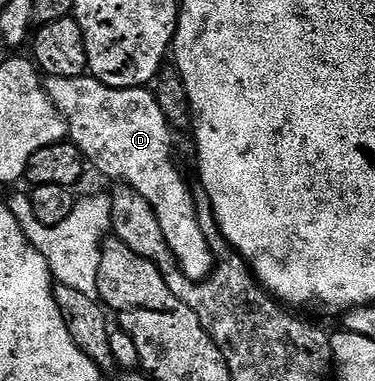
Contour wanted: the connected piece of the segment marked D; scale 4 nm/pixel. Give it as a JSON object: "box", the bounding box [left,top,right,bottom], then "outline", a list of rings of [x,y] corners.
{"box":[43,76,212,282],"outline":[[[85,76],[82,78],[50,78],[45,77],[43,79],[44,91],[50,96],[50,100],[54,104],[54,108],[58,108],[58,112],[66,120],[68,125],[68,138],[78,147],[81,152],[84,153],[84,161],[89,167],[92,166],[100,174],[105,174],[108,178],[113,178],[111,181],[116,184],[123,184],[134,188],[138,192],[138,196],[142,196],[142,200],[146,200],[146,204],[150,206],[154,212],[154,216],[158,218],[158,228],[162,230],[162,236],[166,240],[168,245],[168,251],[174,256],[174,260],[180,265],[180,270],[188,277],[192,282],[203,282],[208,277],[210,271],[212,271],[212,253],[210,248],[206,244],[206,240],[202,236],[202,228],[200,227],[200,214],[198,209],[196,210],[196,204],[192,200],[192,194],[188,191],[188,182],[180,175],[180,170],[176,167],[176,158],[172,155],[172,137],[174,137],[174,131],[169,126],[166,116],[162,116],[162,108],[158,108],[158,100],[155,93],[151,89],[141,88],[135,86],[134,88],[114,88],[113,86],[107,86],[102,84],[96,78],[91,76]]]}

